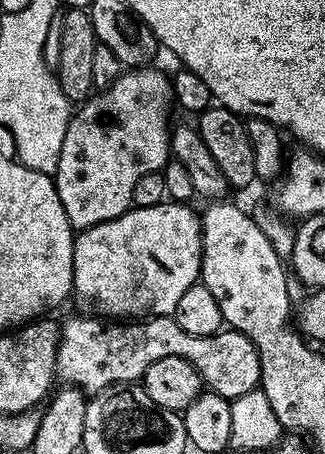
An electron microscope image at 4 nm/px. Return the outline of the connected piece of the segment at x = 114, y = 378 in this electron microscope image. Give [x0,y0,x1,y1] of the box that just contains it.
[56,316,260,400]

